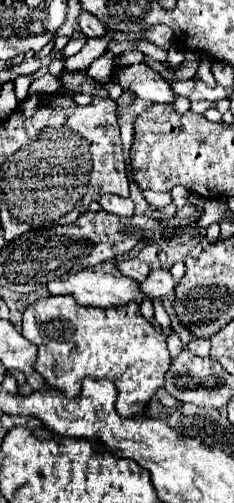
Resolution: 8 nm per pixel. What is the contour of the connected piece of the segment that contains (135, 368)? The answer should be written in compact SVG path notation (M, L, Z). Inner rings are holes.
M47 296L25 310L21 334L39 348L35 368L49 386L63 390L67 398L75 398L79 396L81 382L85 376L91 376L95 380L111 380L119 390L117 412L123 418L133 418L145 410L145 404L153 398L153 394L163 388L165 372L171 364L169 350L165 346L165 334L155 330L151 322L143 318L135 302L129 302L119 308L93 308L77 304L71 296Z

